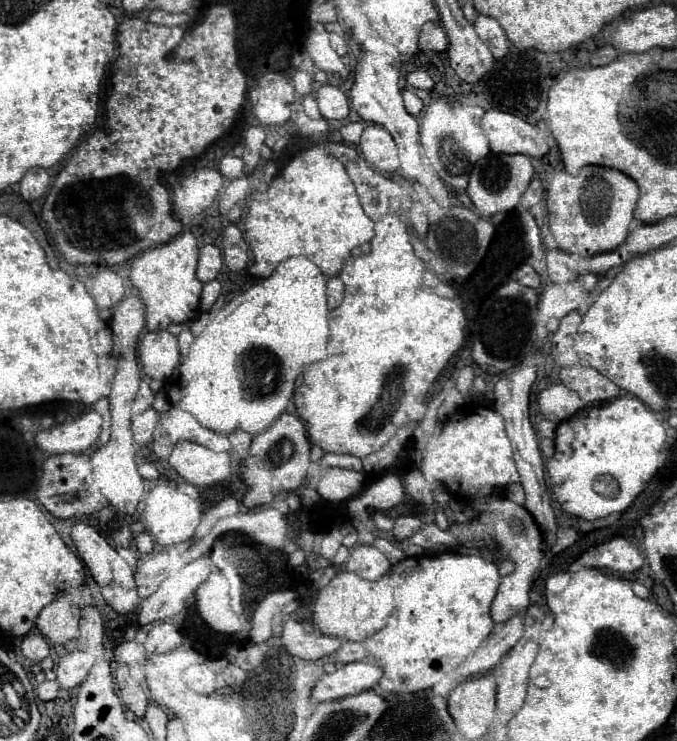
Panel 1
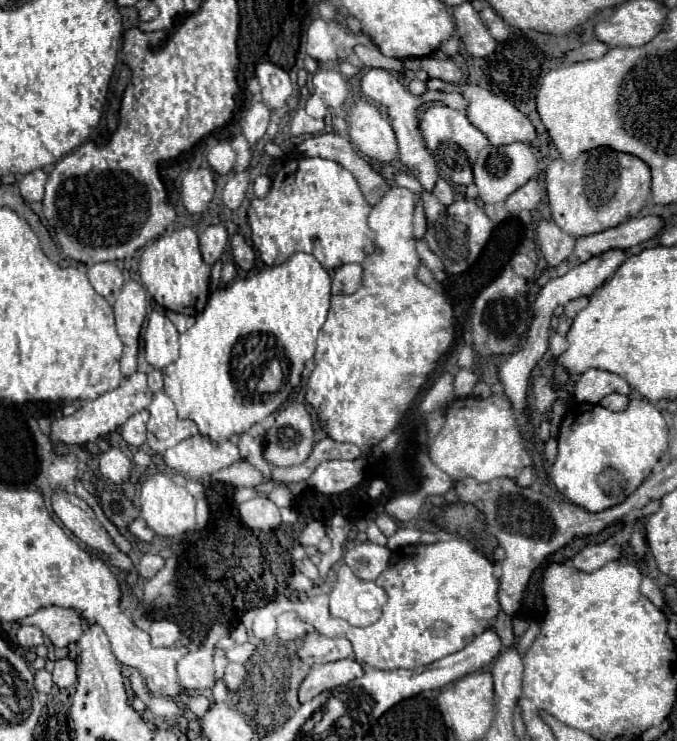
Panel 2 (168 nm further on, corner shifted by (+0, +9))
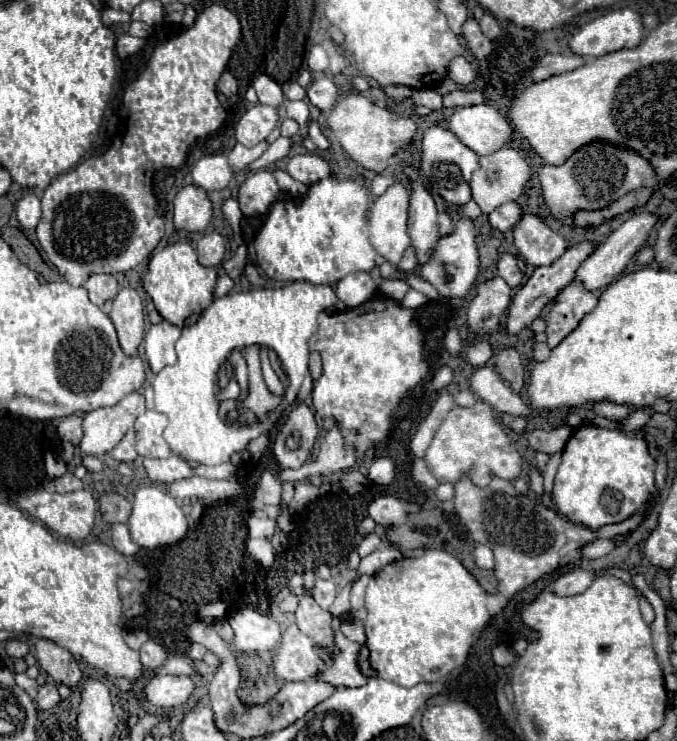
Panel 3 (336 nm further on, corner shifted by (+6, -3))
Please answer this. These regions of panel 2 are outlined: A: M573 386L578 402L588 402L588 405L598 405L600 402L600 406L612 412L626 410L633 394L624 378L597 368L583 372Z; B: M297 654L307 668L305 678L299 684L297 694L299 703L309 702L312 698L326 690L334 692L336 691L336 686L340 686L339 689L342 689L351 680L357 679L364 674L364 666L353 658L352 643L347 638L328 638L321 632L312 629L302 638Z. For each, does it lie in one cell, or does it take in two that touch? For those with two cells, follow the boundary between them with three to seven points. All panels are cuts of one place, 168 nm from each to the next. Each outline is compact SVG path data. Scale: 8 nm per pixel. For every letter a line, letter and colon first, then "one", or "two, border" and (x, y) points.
A: two, border (631, 396), (622, 393), (610, 393), (599, 401)
B: two, border (352, 658), (312, 664), (307, 668)

